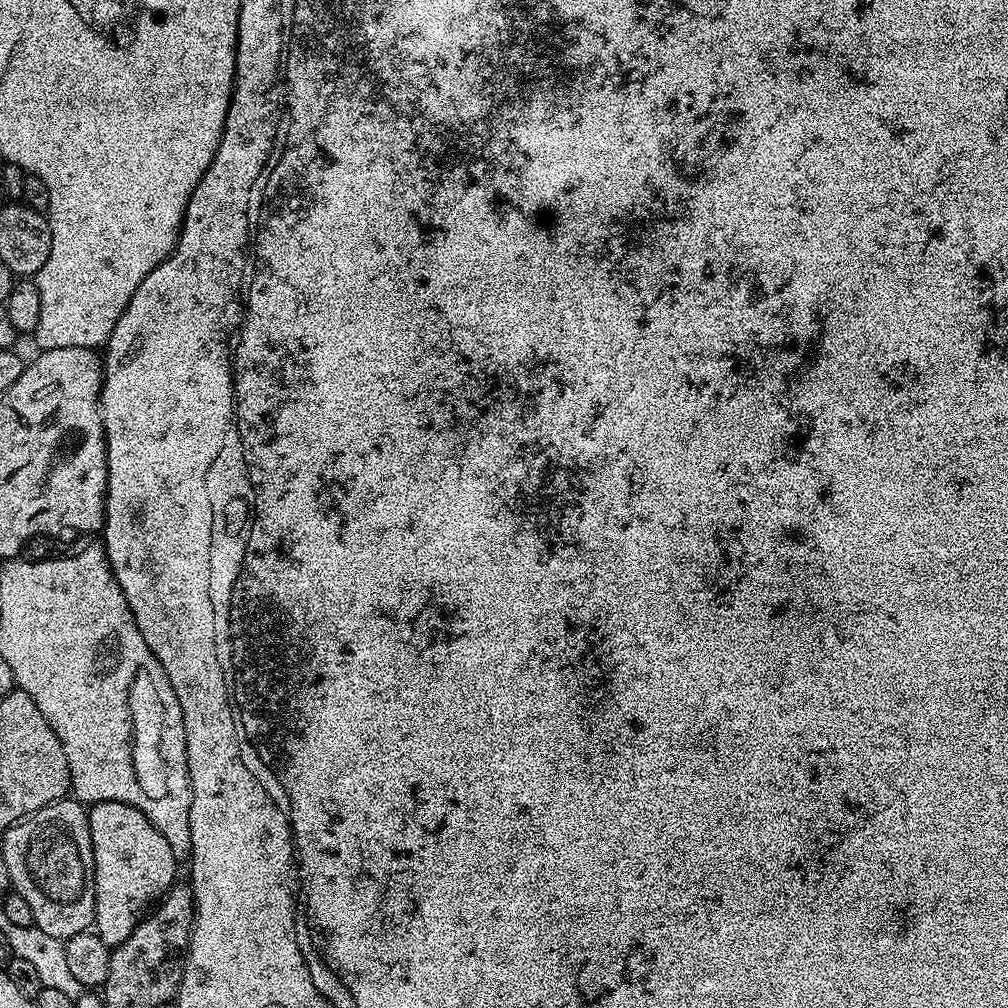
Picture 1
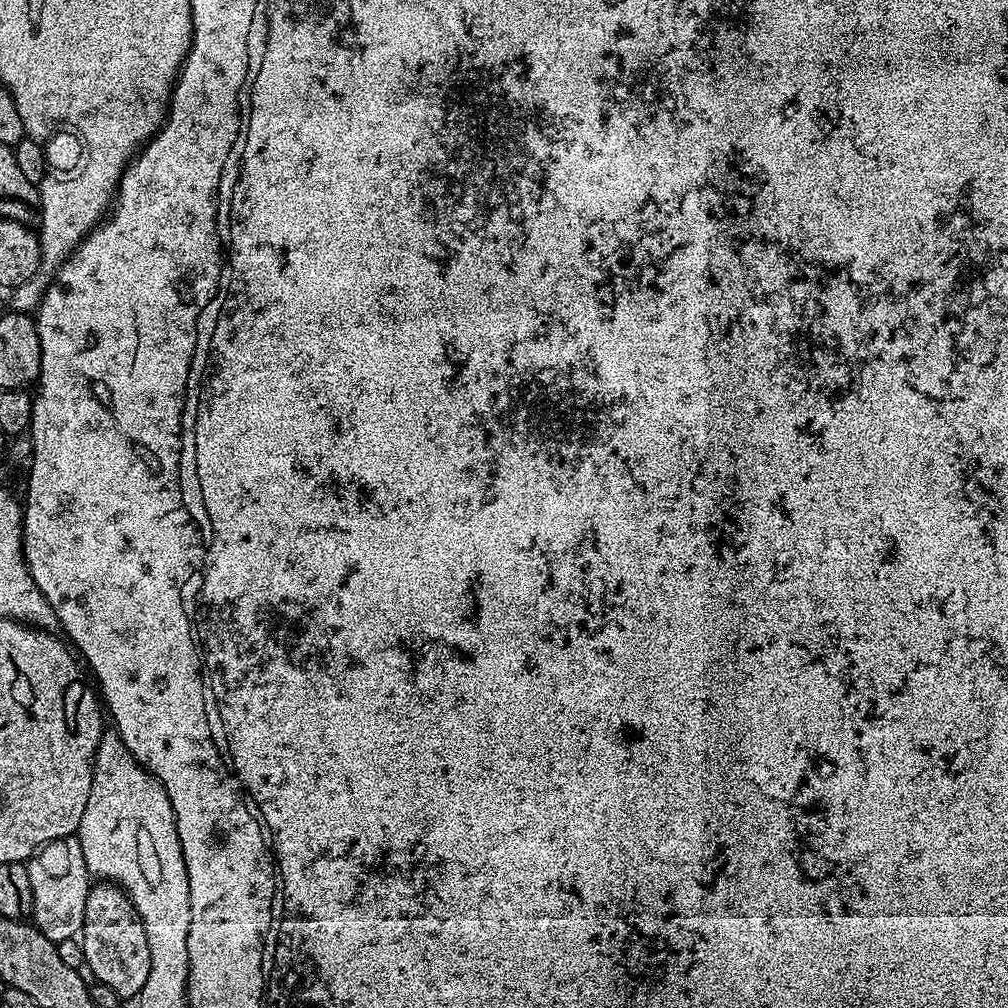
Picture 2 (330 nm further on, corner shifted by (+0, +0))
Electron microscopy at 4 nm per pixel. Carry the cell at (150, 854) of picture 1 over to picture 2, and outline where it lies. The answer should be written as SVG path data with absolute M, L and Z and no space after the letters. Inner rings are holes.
M96 882L89 887L82 943L84 963L90 966L99 983L110 986L122 998L139 997L150 975L150 946L142 918L123 888L111 882Z

